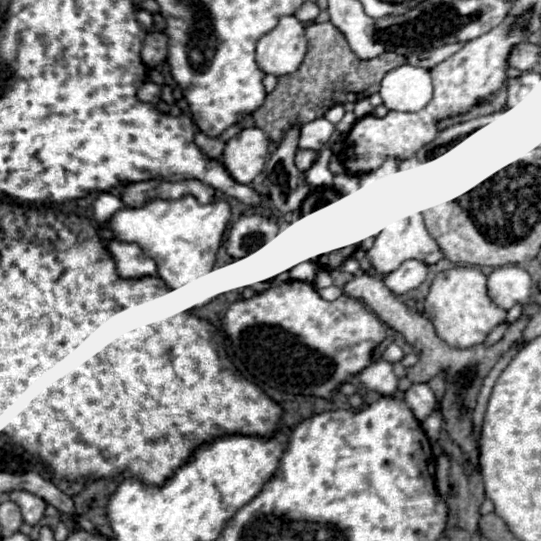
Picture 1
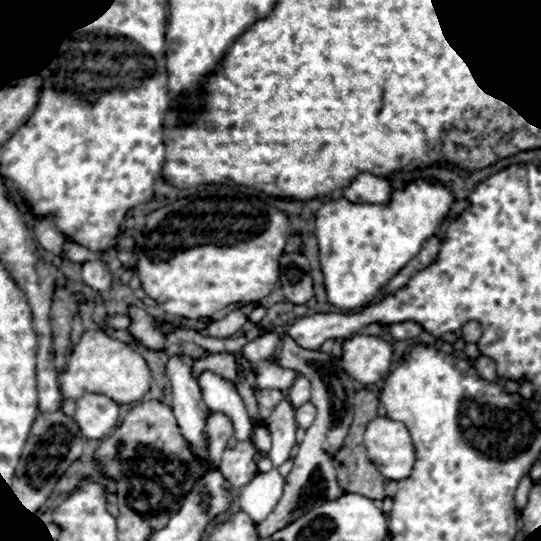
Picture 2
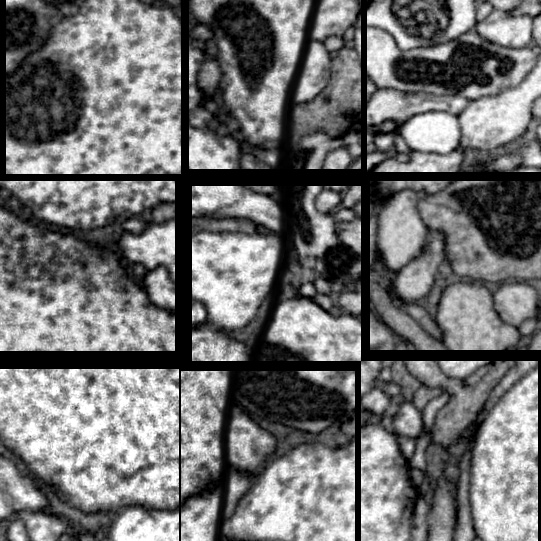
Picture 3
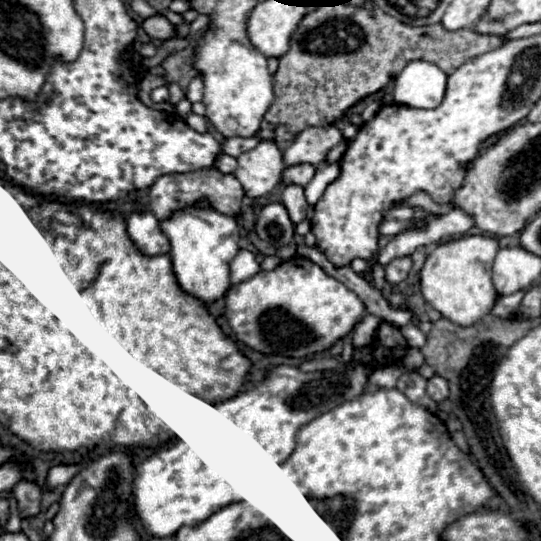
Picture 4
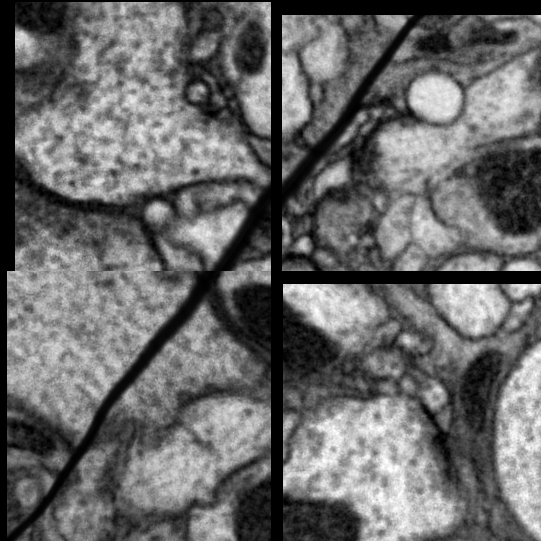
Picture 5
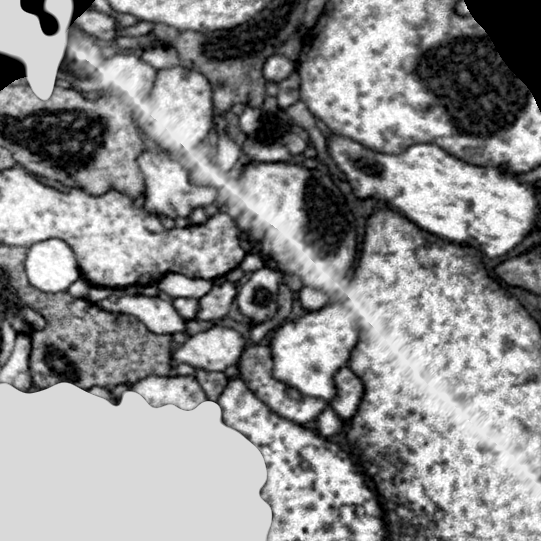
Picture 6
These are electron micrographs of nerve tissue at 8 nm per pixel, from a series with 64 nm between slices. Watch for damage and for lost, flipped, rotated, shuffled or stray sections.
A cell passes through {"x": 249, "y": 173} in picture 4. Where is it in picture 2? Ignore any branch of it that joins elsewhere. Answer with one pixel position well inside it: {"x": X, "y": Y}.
{"x": 366, "y": 360}

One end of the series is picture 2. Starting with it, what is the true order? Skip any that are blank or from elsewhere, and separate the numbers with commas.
2, 3, 1, 5, 6, 4

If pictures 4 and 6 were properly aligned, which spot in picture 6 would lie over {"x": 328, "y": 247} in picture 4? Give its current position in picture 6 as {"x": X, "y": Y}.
{"x": 242, "y": 245}

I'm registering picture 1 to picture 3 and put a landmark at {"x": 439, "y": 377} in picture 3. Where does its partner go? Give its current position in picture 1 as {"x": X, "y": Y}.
{"x": 445, "y": 349}

